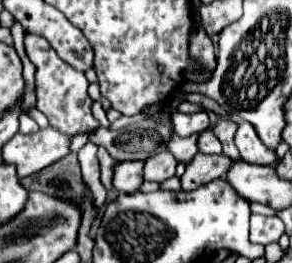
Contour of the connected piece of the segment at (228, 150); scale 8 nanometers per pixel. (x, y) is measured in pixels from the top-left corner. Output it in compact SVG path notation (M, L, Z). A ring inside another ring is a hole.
M217 117L215 125L211 125L211 131L217 135L217 139L221 141L223 145L223 153L227 157L231 157L233 161L239 161L239 151L235 149L235 143L233 143L233 135L235 135L235 123L231 119L225 119L225 117Z

